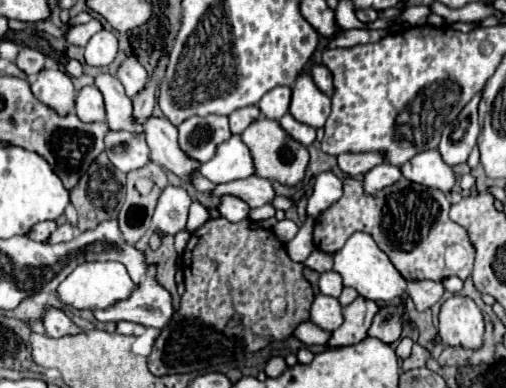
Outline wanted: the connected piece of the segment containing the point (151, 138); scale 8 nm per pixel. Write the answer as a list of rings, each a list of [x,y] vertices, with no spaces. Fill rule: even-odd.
[[[149,118],[145,134],[151,148],[151,160],[171,170],[183,182],[191,182],[193,174],[201,170],[201,162],[185,158],[185,152],[177,144],[177,128],[167,118]]]

